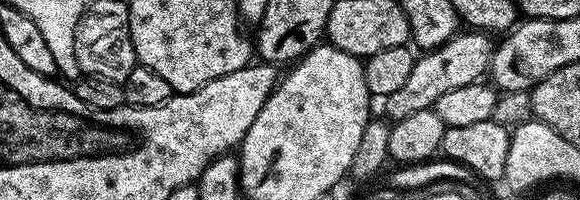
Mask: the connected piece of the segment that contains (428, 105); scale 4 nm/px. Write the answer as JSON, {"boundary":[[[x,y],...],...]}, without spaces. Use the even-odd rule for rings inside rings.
{"boundary":[[[472,29],[462,30],[439,45],[433,51],[418,54],[413,61],[413,68],[403,84],[395,93],[384,96],[385,111],[390,120],[411,117],[411,113],[419,113],[432,109],[435,101],[443,97],[450,89],[463,89],[463,85],[478,82],[488,72],[489,62],[493,56],[494,40],[488,34]]]}

